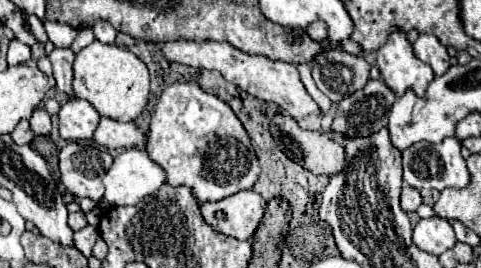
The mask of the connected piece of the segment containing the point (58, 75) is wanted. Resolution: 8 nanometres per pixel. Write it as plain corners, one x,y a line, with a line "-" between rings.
54,48
48,54
52,68
54,68
54,80
56,88
68,96
72,96
72,62
74,62
74,52
70,48

